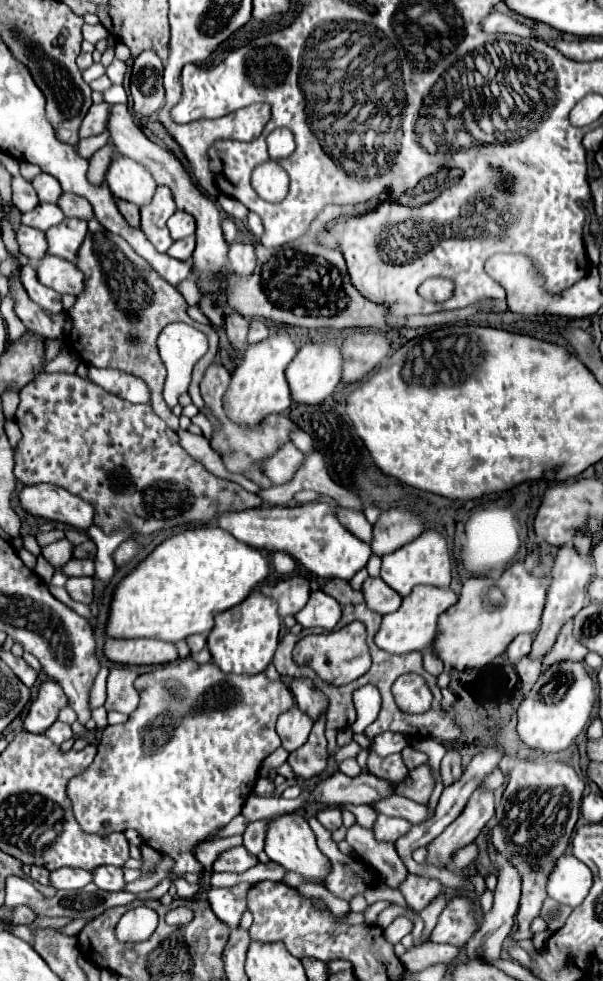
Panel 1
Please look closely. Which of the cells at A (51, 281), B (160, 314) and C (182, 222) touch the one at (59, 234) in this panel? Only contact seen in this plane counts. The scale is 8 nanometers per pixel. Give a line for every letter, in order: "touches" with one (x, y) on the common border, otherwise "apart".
A: touches (60, 257)
B: touches (83, 242)
C: apart

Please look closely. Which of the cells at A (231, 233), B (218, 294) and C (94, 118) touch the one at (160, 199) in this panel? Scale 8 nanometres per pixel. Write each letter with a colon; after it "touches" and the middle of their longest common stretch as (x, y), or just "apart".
A: apart
B: touches (171, 193)
C: apart

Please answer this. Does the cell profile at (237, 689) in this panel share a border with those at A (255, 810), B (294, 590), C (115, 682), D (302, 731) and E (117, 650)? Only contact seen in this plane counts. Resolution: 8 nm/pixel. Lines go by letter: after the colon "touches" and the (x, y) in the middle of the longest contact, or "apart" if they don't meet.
A: touches (245, 802)
B: apart
C: touches (137, 693)
D: touches (276, 723)
E: touches (167, 662)

